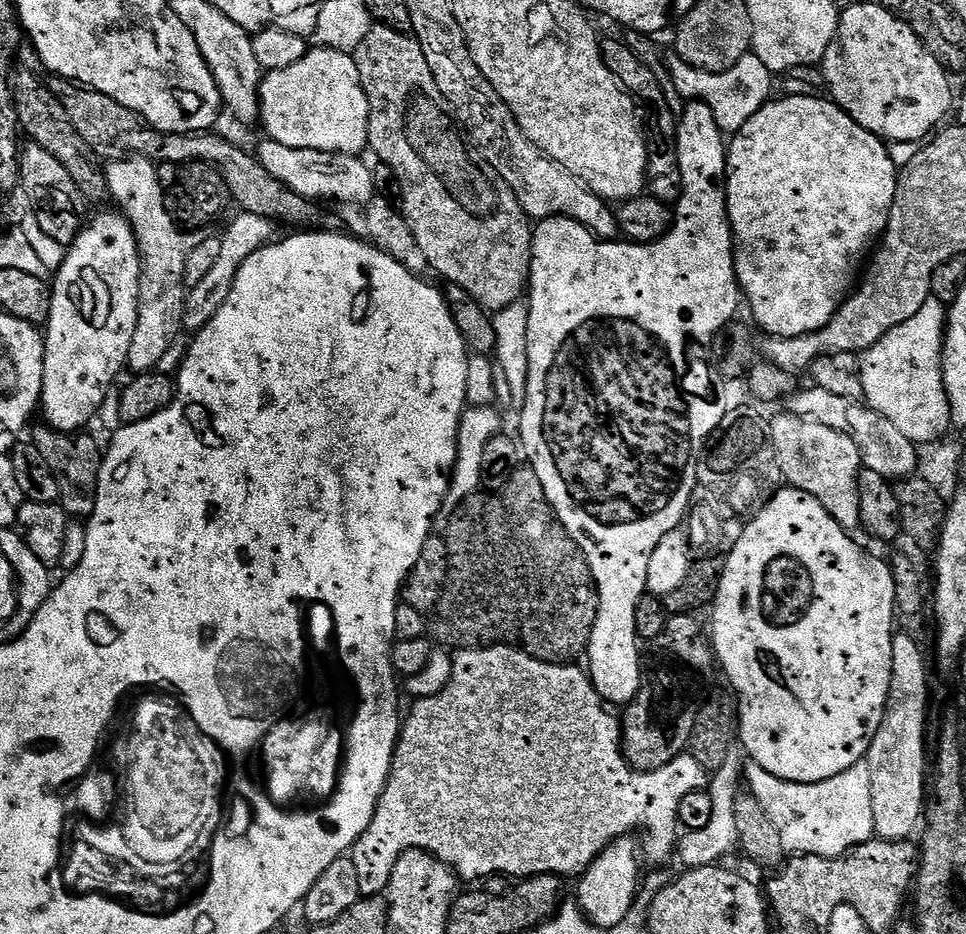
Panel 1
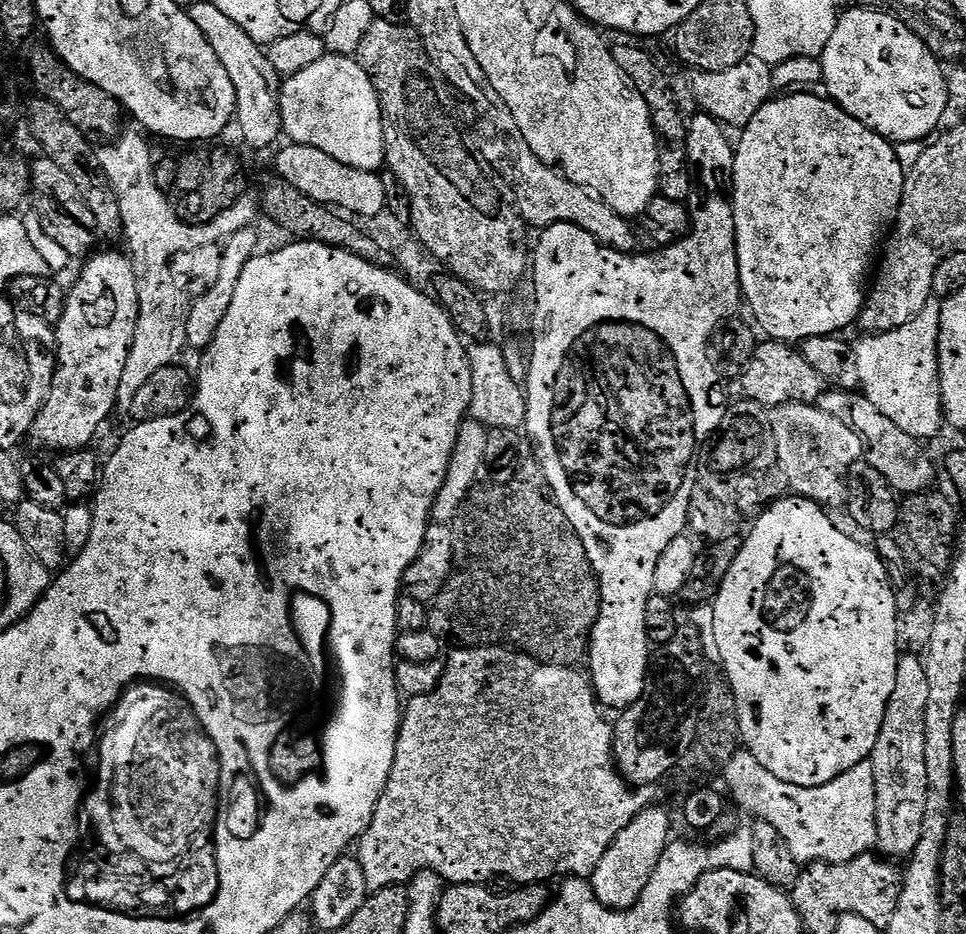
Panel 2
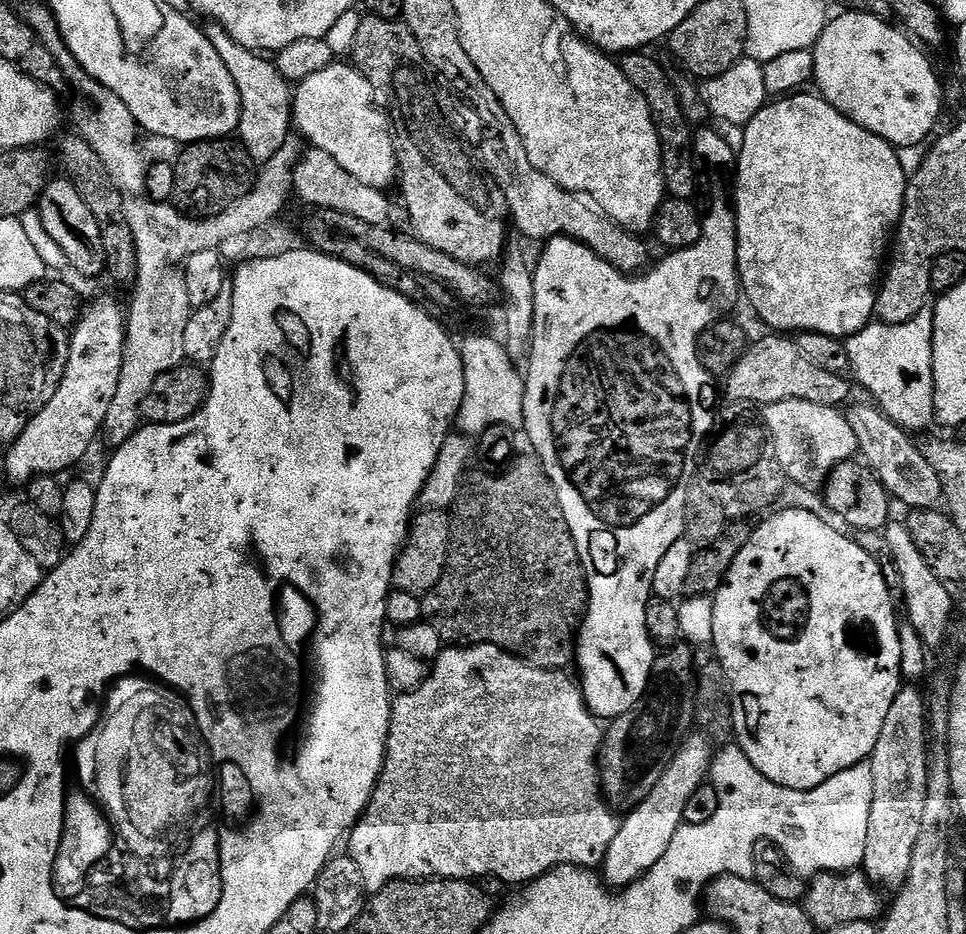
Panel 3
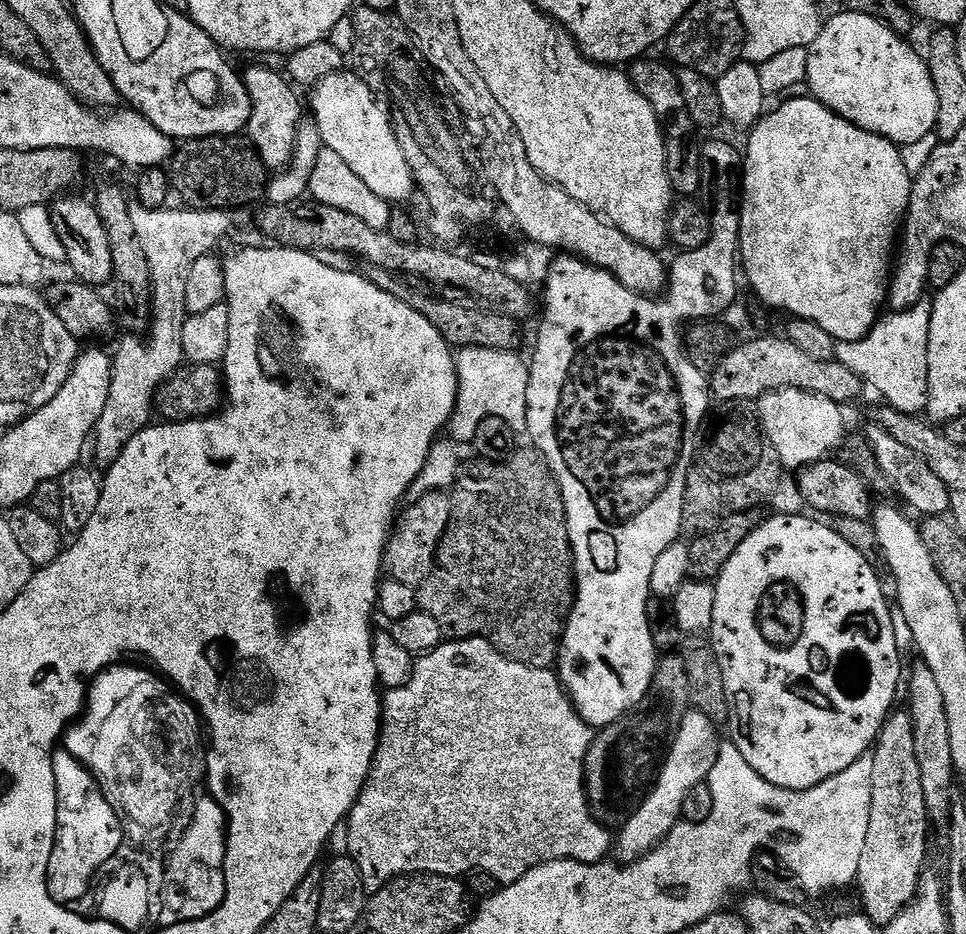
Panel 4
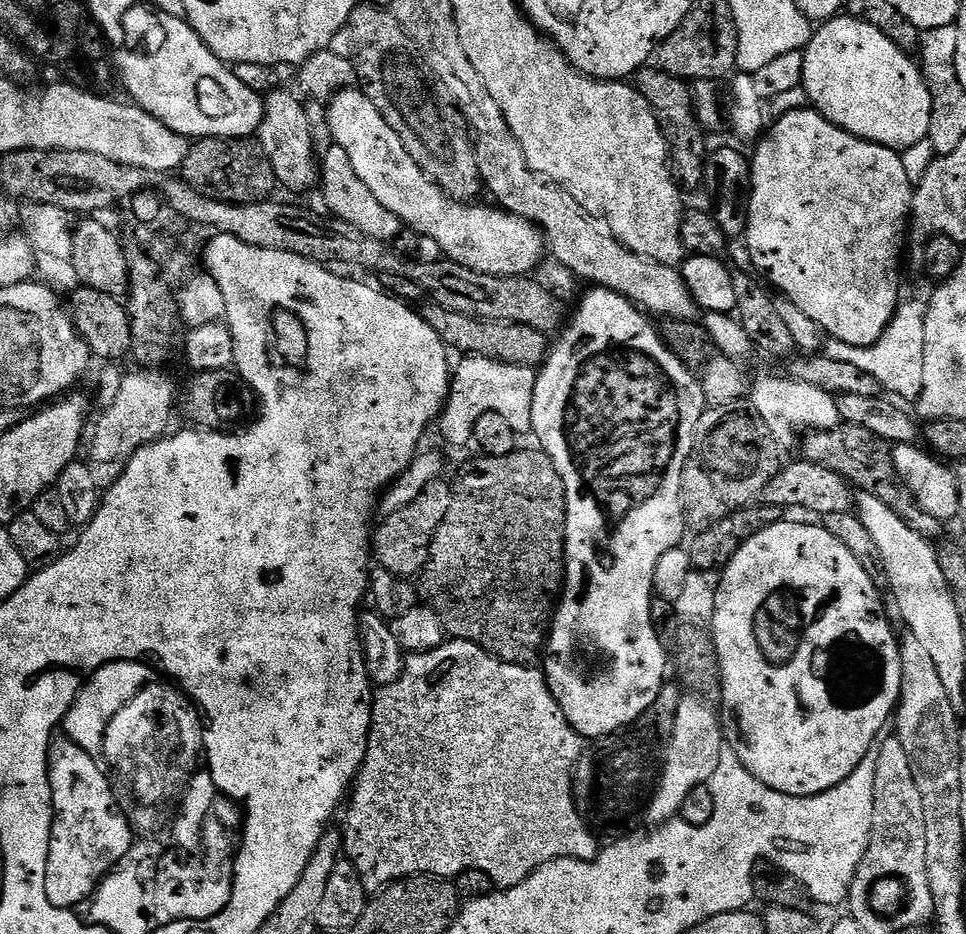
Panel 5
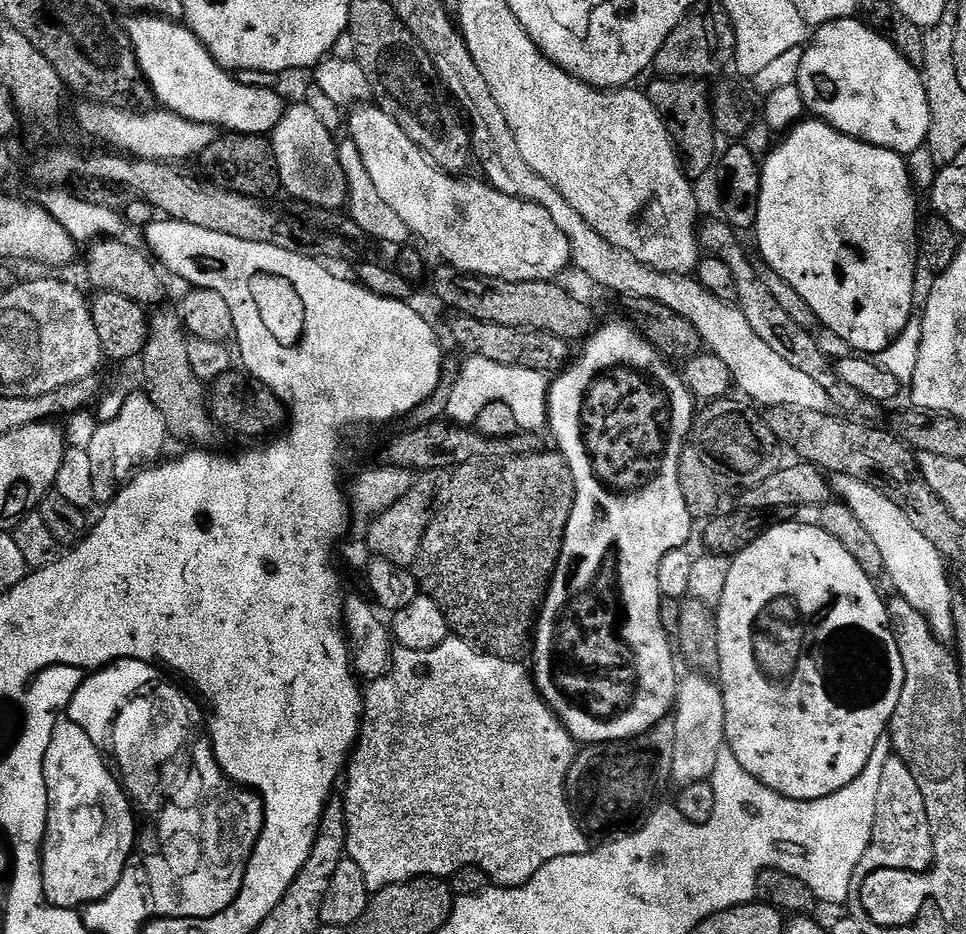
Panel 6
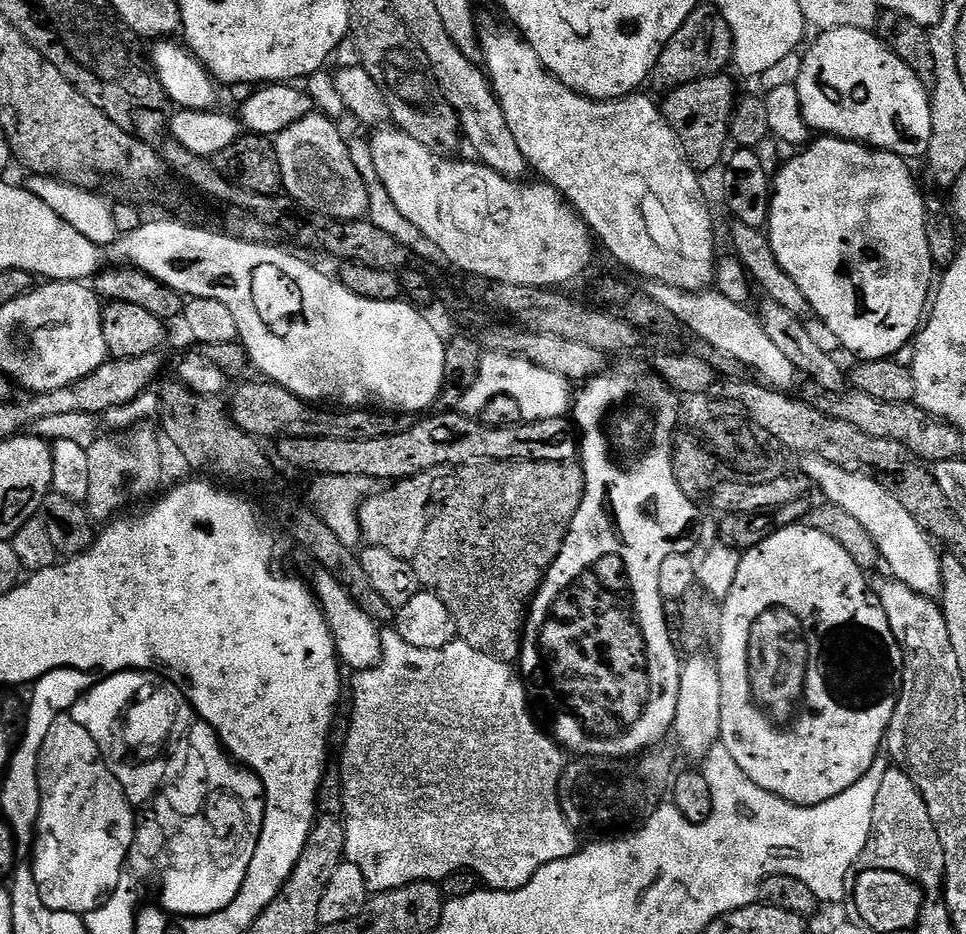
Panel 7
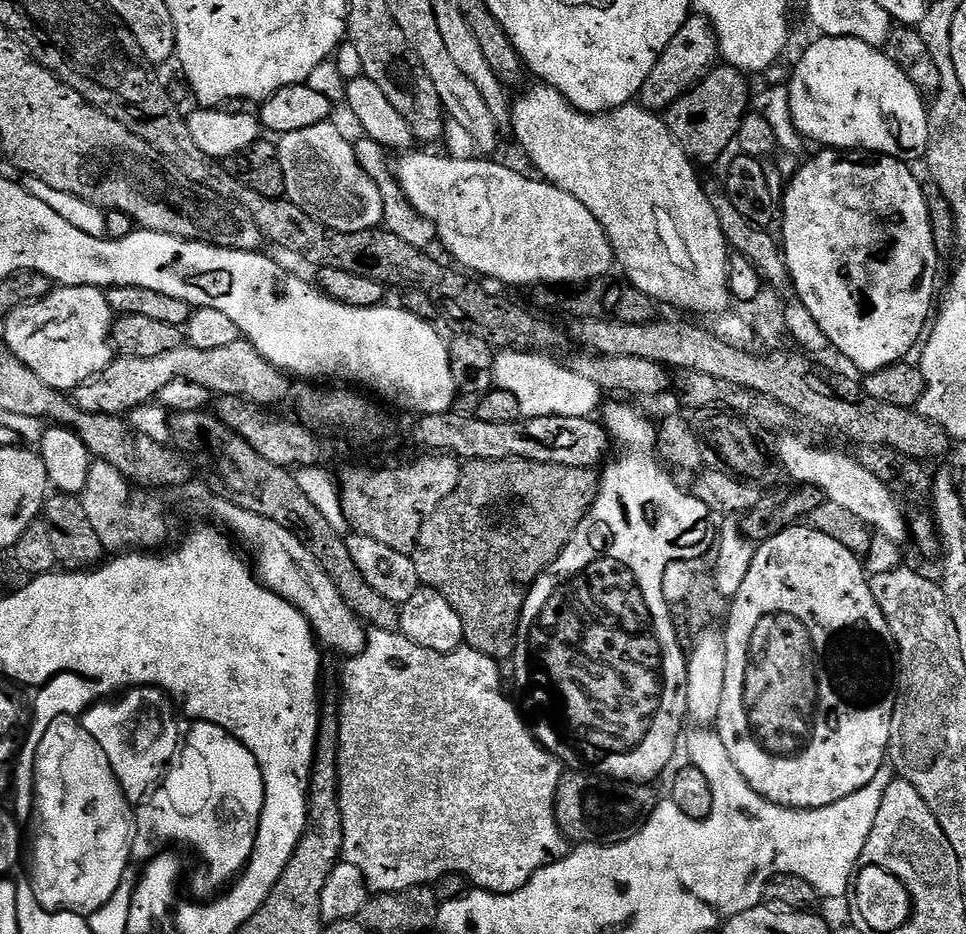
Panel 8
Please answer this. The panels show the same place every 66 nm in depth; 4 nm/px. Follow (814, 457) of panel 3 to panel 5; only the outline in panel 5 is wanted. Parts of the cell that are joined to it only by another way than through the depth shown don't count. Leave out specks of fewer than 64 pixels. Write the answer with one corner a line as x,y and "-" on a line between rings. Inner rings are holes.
787,374
764,376
757,384
755,381
750,388
751,400
751,411
757,412
762,422
766,422
770,434
784,450
788,450
788,447
795,442
796,435
798,440
801,434
809,430
825,432
842,423
838,414
836,396
833,393
822,390
818,386
810,386
810,382
798,382

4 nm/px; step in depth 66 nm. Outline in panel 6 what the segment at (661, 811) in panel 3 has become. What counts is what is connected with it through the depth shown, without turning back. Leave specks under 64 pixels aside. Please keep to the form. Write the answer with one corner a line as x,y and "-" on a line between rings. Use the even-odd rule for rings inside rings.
688,674
679,681
674,705
674,758
672,780
677,785
708,780
718,762
718,750
725,747
723,694
715,683
710,684
705,675

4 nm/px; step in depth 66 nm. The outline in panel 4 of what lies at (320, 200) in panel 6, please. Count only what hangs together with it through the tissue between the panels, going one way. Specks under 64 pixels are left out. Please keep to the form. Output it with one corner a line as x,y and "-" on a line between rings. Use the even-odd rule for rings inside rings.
252,68
248,73
245,71
242,76
252,103
246,136
264,165
270,170
287,169
291,165
292,153
296,151
298,143
302,115
300,100
296,97
297,89
281,73
280,76
268,68

